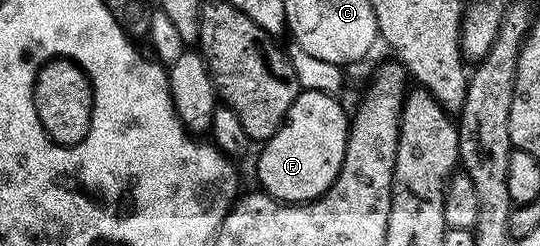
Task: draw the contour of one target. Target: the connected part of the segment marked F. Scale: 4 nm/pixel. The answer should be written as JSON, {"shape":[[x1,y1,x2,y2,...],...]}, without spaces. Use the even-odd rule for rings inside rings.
{"shape":[[302,89,295,103,291,103,291,111,287,111,285,121,275,131,269,141,260,146,261,154,257,157,257,177,261,180,260,188,270,197,282,203,304,203,322,197,331,187,331,183,339,175,341,164,345,158,345,144,349,138,350,118,345,117,345,109,337,102,332,93]]}

